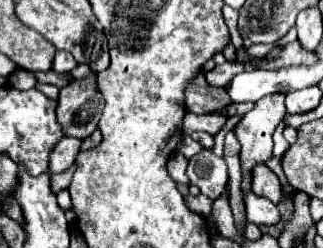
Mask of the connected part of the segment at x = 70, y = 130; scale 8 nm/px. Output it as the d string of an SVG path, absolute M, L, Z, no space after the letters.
M95 73L85 79L73 79L59 91L57 99L57 121L67 137L87 139L101 119L105 99L101 97Z

